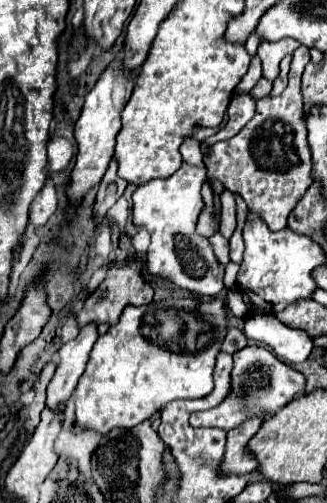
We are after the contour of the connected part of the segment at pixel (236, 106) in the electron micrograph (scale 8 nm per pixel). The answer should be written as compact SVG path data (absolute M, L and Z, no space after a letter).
M242 94L242 96L234 96L230 106L228 106L228 114L230 114L230 120L226 124L224 130L220 130L218 134L210 136L208 140L202 142L202 152L206 152L206 146L212 146L214 142L218 140L228 140L232 136L236 136L244 124L248 124L252 118L254 118L254 104L256 100L250 96L250 94Z

